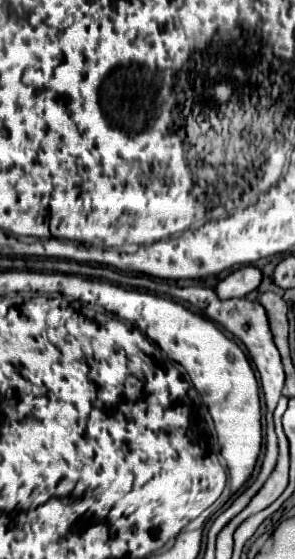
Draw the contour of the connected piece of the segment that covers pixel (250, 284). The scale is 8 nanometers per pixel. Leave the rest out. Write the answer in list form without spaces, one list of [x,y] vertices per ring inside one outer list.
[[[253,265],[241,267],[237,271],[233,271],[231,275],[227,275],[223,281],[217,283],[217,297],[221,299],[233,299],[233,297],[245,297],[249,293],[253,293],[259,283],[261,283],[261,271]]]

